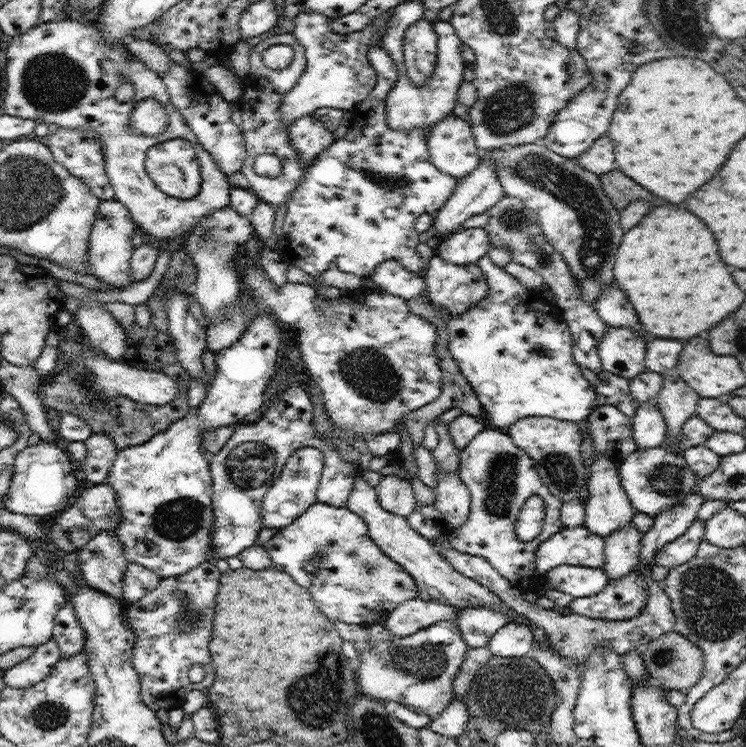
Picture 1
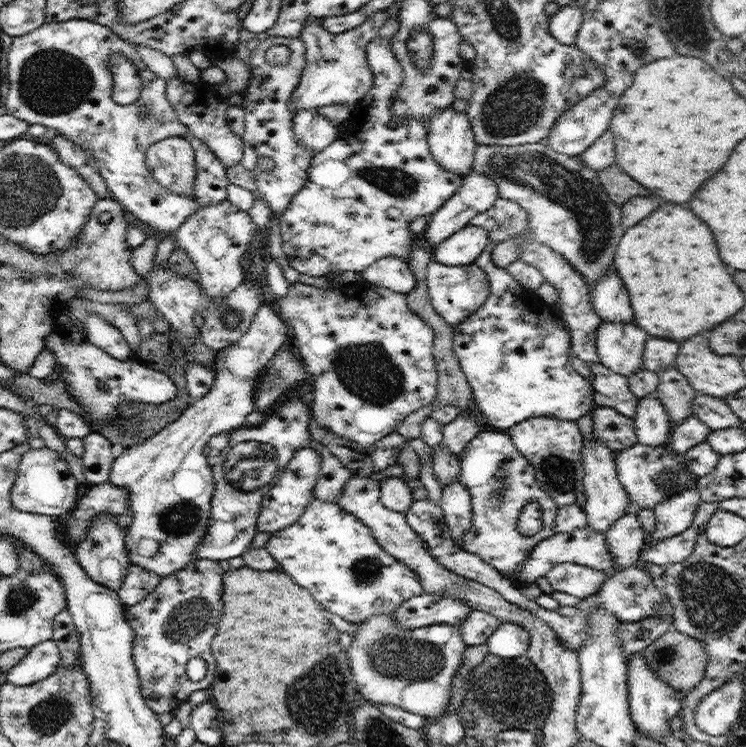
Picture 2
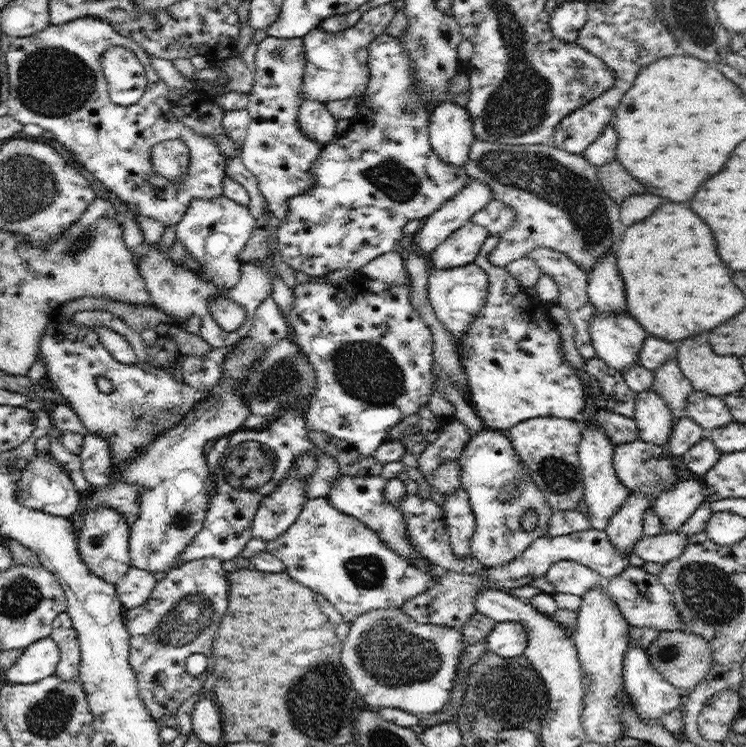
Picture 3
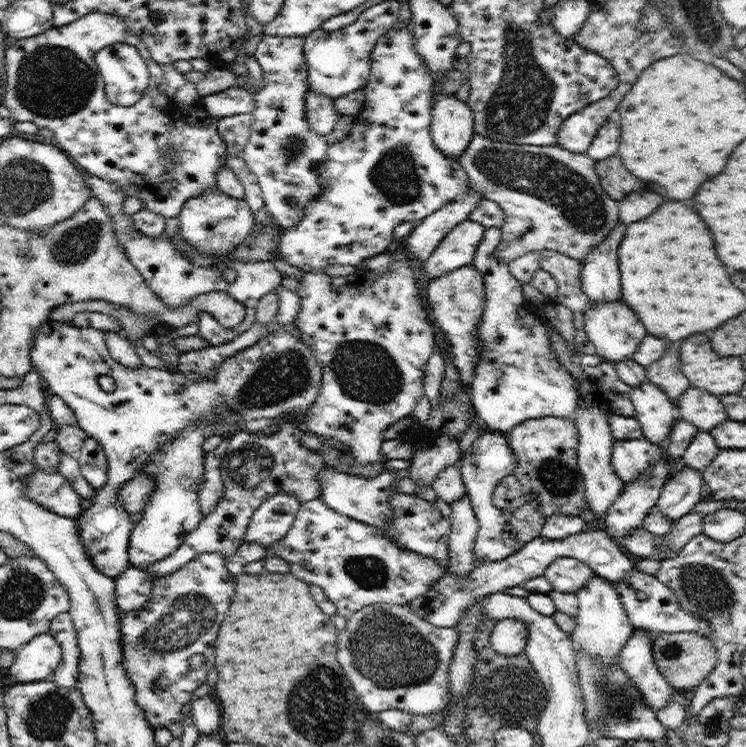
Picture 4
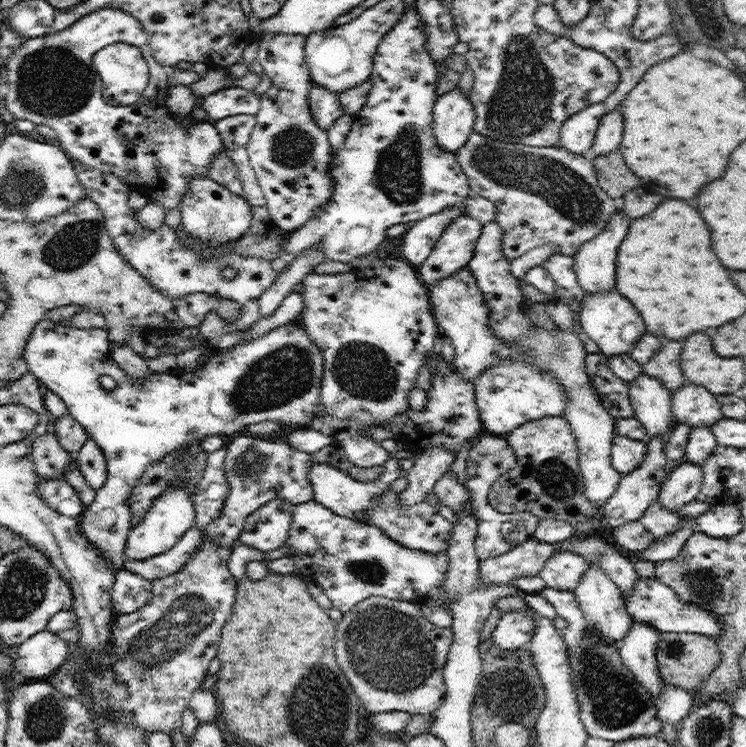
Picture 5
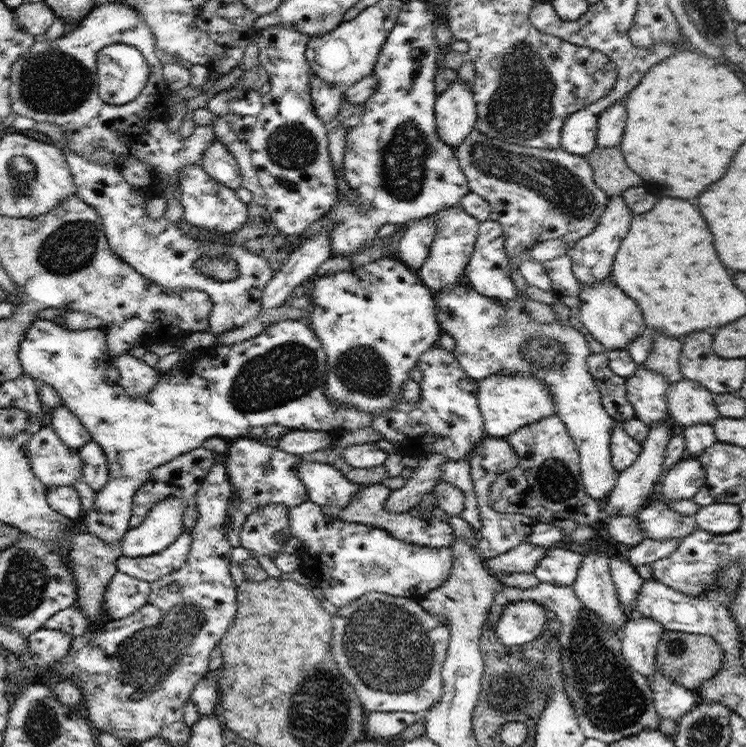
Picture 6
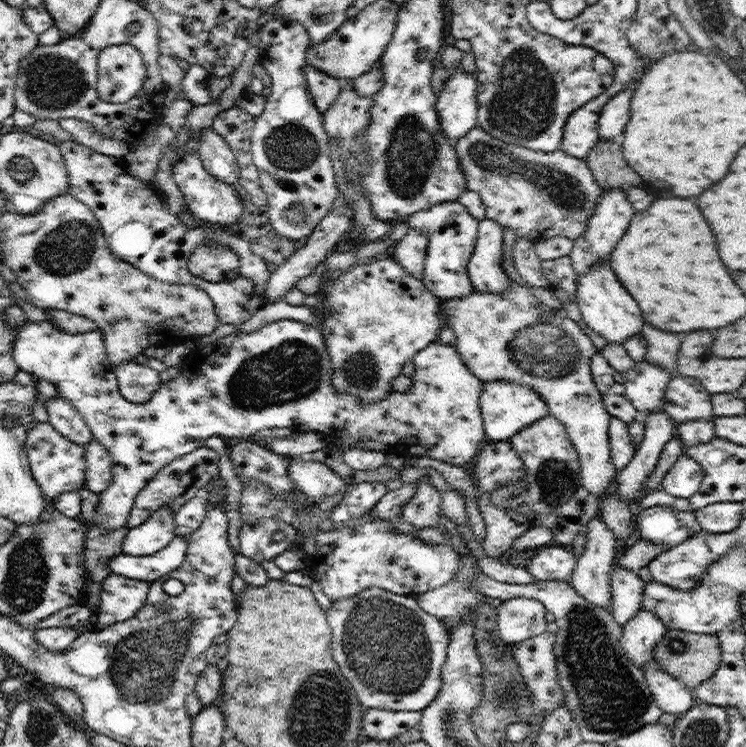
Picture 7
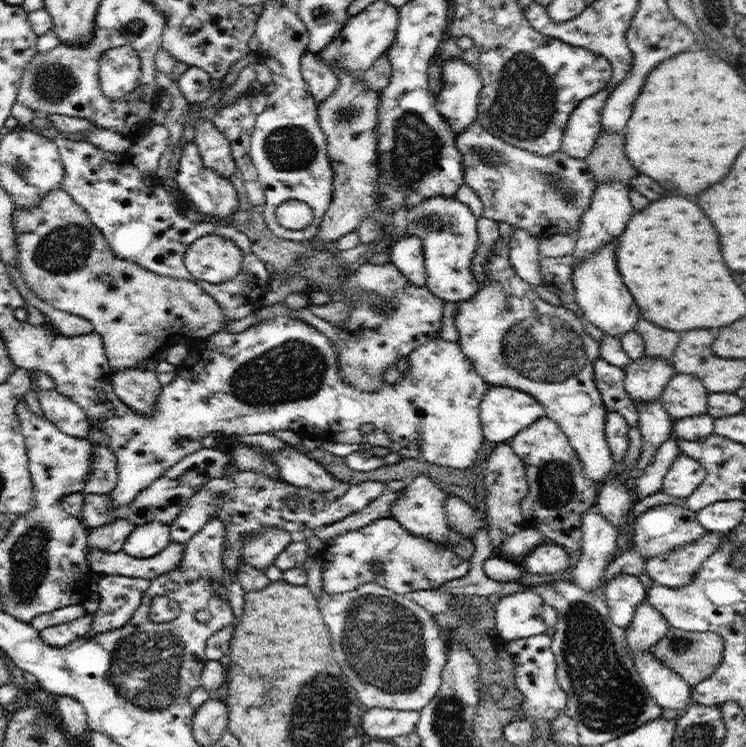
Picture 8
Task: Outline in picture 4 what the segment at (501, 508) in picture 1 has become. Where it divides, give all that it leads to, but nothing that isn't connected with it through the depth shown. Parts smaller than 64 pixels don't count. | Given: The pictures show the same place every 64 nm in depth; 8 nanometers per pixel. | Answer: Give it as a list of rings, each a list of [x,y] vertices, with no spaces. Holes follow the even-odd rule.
[[[484,429],[464,453],[459,466],[467,497],[479,522],[474,541],[474,554],[478,564],[504,560],[519,552],[527,542],[538,538],[546,519],[539,507],[540,500],[530,499],[522,506],[510,510],[498,508],[492,500],[497,484],[518,467],[518,460],[505,434]]]

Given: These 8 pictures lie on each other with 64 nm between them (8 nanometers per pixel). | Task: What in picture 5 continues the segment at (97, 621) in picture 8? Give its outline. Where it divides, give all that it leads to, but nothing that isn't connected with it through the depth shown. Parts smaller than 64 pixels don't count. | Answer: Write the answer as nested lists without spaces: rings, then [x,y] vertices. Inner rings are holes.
[[[120,569],[115,572],[111,601],[116,617],[130,614],[145,606],[150,600],[153,581],[146,580],[131,570]]]

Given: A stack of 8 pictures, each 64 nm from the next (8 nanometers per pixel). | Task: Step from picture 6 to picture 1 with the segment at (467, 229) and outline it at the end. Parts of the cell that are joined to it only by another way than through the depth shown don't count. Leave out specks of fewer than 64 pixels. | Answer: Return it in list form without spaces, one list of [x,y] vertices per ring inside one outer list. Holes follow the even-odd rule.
[[[482,228],[456,230],[438,246],[436,256],[453,264],[478,264],[478,261],[493,248],[489,234]]]

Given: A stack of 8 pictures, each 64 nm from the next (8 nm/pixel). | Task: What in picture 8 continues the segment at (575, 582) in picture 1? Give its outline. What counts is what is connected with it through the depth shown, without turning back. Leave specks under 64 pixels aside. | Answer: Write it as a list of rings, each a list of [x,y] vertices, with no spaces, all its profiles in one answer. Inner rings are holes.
[[[543,543],[522,558],[520,564],[532,574],[558,574],[569,567],[570,558],[561,546]]]

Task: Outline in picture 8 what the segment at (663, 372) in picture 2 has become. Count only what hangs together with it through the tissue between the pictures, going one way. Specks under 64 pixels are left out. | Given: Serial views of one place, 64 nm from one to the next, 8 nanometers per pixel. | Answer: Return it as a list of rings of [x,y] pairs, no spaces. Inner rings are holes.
[[[640,318],[640,322],[636,323],[634,331],[640,334],[644,341],[646,356],[659,356],[673,365],[674,350],[680,338],[676,332],[658,328],[656,324],[644,318]]]

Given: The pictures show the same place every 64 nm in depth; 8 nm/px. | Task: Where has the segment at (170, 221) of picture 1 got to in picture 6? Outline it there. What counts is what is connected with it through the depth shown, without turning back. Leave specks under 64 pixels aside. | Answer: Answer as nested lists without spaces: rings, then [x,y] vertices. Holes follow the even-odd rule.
[[[105,2],[96,8],[93,8],[88,15],[86,15],[79,25],[74,25],[70,29],[66,30],[66,33],[63,36],[59,36],[55,39],[38,39],[36,43],[34,43],[28,51],[23,52],[16,60],[15,63],[11,66],[10,73],[11,85],[9,88],[9,95],[11,100],[11,109],[12,112],[18,116],[26,116],[28,118],[32,118],[35,122],[54,122],[54,124],[58,124],[59,128],[61,128],[65,134],[65,147],[71,148],[71,150],[77,150],[77,152],[81,152],[81,155],[92,162],[97,162],[98,164],[109,164],[110,166],[120,166],[123,164],[130,156],[133,158],[137,158],[137,160],[141,160],[141,162],[147,162],[149,164],[149,168],[151,168],[152,174],[155,180],[152,184],[159,184],[157,180],[158,176],[161,176],[164,181],[168,181],[168,191],[170,193],[174,193],[174,197],[178,197],[181,194],[181,190],[178,186],[178,178],[179,174],[181,174],[181,170],[185,170],[187,166],[191,166],[191,164],[197,164],[197,162],[201,162],[203,154],[207,152],[208,147],[213,142],[213,138],[217,138],[214,128],[212,125],[199,126],[196,125],[193,131],[193,134],[188,138],[182,138],[178,135],[178,132],[173,133],[169,131],[169,120],[167,118],[168,111],[168,100],[170,96],[170,90],[165,81],[165,76],[163,75],[163,66],[162,61],[156,56],[155,53],[155,40],[154,35],[152,34],[152,29],[148,26],[148,23],[141,17],[141,14],[131,6],[124,4],[123,2]],[[123,42],[124,44],[129,44],[130,46],[135,46],[140,52],[143,54],[143,57],[146,59],[147,65],[149,66],[149,77],[146,83],[146,86],[142,89],[142,92],[135,98],[133,104],[128,105],[106,105],[105,102],[100,98],[98,94],[98,81],[97,81],[97,69],[96,69],[96,56],[99,50],[102,50],[105,46],[109,44]]]

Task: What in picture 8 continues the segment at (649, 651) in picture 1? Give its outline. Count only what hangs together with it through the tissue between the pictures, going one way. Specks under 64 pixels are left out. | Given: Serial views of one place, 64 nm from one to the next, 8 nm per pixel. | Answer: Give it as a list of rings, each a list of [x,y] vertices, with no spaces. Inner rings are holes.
[[[669,627],[668,632],[653,646],[652,653],[692,688],[714,675],[723,660],[723,650],[724,639],[719,634],[709,630],[690,632]]]

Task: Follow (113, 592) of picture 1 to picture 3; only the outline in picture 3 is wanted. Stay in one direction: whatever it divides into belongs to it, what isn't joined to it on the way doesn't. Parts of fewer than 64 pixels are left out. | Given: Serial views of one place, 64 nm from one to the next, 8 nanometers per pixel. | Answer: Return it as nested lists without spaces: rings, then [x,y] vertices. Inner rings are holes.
[[[97,506],[88,510],[84,523],[77,532],[78,552],[87,569],[98,578],[116,586],[116,583],[130,570],[129,532],[131,527],[126,524],[123,514],[109,506]]]

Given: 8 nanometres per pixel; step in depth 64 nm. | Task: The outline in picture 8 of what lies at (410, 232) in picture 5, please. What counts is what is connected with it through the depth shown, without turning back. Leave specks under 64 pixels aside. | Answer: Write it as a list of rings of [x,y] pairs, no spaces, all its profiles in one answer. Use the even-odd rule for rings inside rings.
[[[416,235],[401,237],[390,248],[391,264],[417,286],[426,285],[426,269],[422,254],[422,242]]]

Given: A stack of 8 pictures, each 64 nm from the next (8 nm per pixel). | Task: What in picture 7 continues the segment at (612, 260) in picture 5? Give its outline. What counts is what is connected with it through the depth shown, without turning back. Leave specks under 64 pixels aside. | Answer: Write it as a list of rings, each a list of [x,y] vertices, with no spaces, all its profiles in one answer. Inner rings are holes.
[[[624,191],[602,192],[602,197],[596,204],[596,213],[588,219],[586,232],[574,241],[573,250],[569,255],[577,275],[586,274],[591,268],[610,258],[610,252],[616,248],[618,240],[628,232],[628,224],[630,224],[632,216],[634,216],[634,208],[630,206],[628,198],[624,196]]]

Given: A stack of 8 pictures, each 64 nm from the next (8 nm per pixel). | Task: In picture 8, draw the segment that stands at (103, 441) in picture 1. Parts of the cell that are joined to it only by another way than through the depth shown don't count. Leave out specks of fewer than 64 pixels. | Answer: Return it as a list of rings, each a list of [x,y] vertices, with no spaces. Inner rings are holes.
[[[94,445],[90,478],[82,494],[109,494],[117,485],[117,461],[114,451],[104,445]]]

